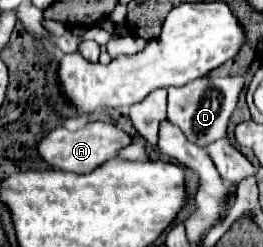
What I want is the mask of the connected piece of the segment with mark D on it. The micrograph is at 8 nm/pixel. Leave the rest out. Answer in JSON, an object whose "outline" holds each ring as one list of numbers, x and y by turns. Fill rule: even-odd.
{"outline":[[241,76,231,78,197,78,187,86,169,88,169,106,167,118,183,130,183,134,193,142,205,148,207,144,219,140,227,132,227,122,237,106,237,96,243,88]]}

